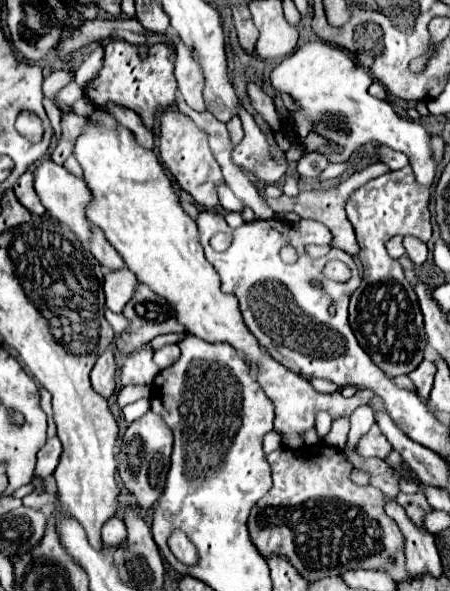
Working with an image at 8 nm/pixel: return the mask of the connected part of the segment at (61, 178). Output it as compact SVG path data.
M43 158L37 162L37 166L33 168L33 176L35 176L35 192L41 198L41 204L47 208L47 212L59 222L67 224L81 242L87 242L91 238L91 230L85 218L85 206L91 200L91 192L87 190L83 178L73 176L69 170L65 170L63 166L55 164L49 158Z

